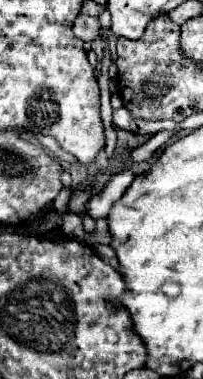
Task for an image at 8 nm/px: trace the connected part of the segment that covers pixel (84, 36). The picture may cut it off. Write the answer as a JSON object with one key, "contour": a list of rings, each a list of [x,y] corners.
{"contour":[[[79,16],[73,24],[73,34],[77,38],[81,38],[83,42],[91,42],[99,36],[99,24],[97,24],[97,18],[93,16]]]}

